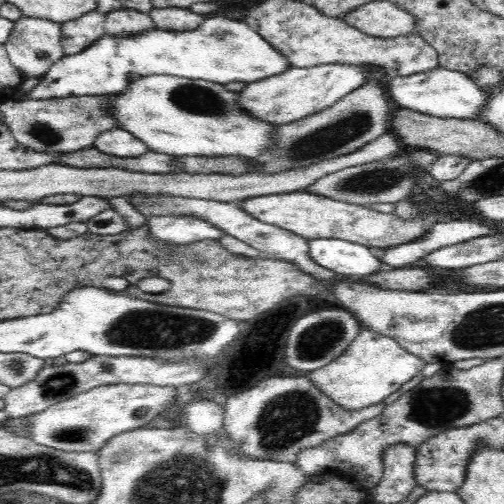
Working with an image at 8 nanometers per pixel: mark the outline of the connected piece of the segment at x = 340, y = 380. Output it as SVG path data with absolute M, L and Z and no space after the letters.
M362 328L344 354L318 370L308 371L307 377L342 409L358 411L392 400L399 394L402 384L421 374L426 363L399 346L394 338Z

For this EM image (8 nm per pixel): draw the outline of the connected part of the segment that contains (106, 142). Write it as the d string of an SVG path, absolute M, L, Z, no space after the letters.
M122 127L102 132L96 138L94 146L104 154L119 156L120 158L136 158L149 151L148 146L142 140Z

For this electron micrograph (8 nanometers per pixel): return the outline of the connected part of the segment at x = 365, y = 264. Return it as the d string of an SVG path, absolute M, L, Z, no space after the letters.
M313 238L307 242L312 261L338 275L364 277L386 269L366 245L338 238Z

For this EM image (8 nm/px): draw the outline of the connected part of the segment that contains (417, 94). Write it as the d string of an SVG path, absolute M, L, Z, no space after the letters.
M441 67L427 70L410 76L385 79L388 95L394 106L410 109L419 113L440 118L462 118L474 120L486 108L486 100L490 93L484 91L474 79L458 70L444 69Z

